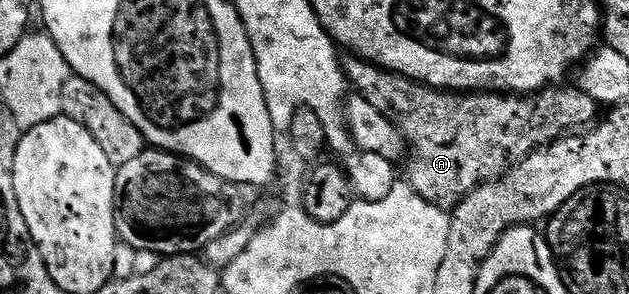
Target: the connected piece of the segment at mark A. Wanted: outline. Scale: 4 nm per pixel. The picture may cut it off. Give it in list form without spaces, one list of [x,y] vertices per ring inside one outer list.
[[[356,55],[346,56],[343,61],[343,68],[352,88],[354,85],[357,88],[354,90],[360,96],[365,97],[366,102],[371,103],[376,110],[381,111],[387,119],[393,121],[399,132],[405,137],[408,148],[411,150],[407,157],[407,162],[409,161],[408,185],[419,195],[423,195],[423,199],[427,199],[427,203],[446,211],[452,211],[467,194],[478,189],[480,185],[486,185],[489,181],[496,181],[497,178],[505,176],[514,165],[520,164],[521,161],[531,156],[535,150],[541,149],[544,145],[550,145],[552,141],[560,141],[562,137],[572,134],[574,131],[581,131],[592,126],[599,117],[599,113],[597,114],[599,112],[597,101],[591,99],[591,95],[584,93],[580,87],[573,86],[572,89],[569,83],[561,83],[556,87],[546,87],[541,92],[532,95],[518,95],[504,91],[450,91],[447,89],[432,89],[430,85],[422,85],[421,82],[413,81],[410,77],[401,77],[398,73],[390,73],[388,69],[382,69],[381,66],[373,64],[372,61],[362,61]]]

